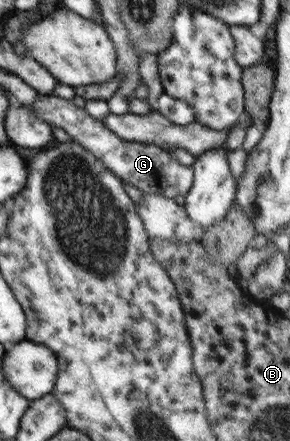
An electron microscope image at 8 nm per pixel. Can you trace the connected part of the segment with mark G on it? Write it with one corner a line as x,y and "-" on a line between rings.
54,94
39,96
32,104
26,105
27,110
48,124
54,123
70,135
73,141
79,143
87,151
90,151
97,159
100,159
107,169
110,169
121,181
128,181
131,185
143,190
145,194
158,193
168,198
175,199
176,195
185,195
194,182
192,166
185,166
175,161
169,151
153,143
130,142
121,139
114,131
111,131
102,121
91,117
85,108
77,107
72,100
66,100

